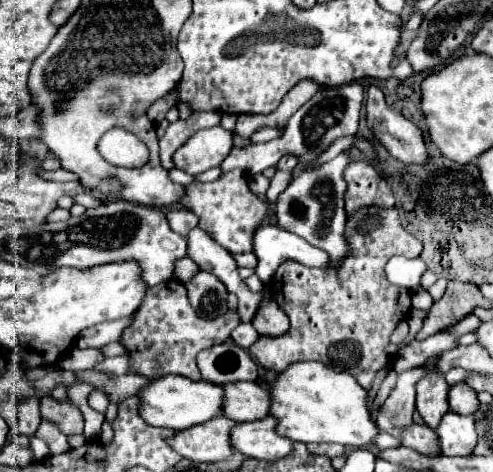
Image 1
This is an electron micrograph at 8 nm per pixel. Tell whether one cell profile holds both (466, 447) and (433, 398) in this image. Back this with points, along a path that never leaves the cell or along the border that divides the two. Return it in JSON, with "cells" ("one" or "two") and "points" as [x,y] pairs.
{"cells":"two","points":[[437,433],[438,426],[440,425],[442,418],[450,411]]}

